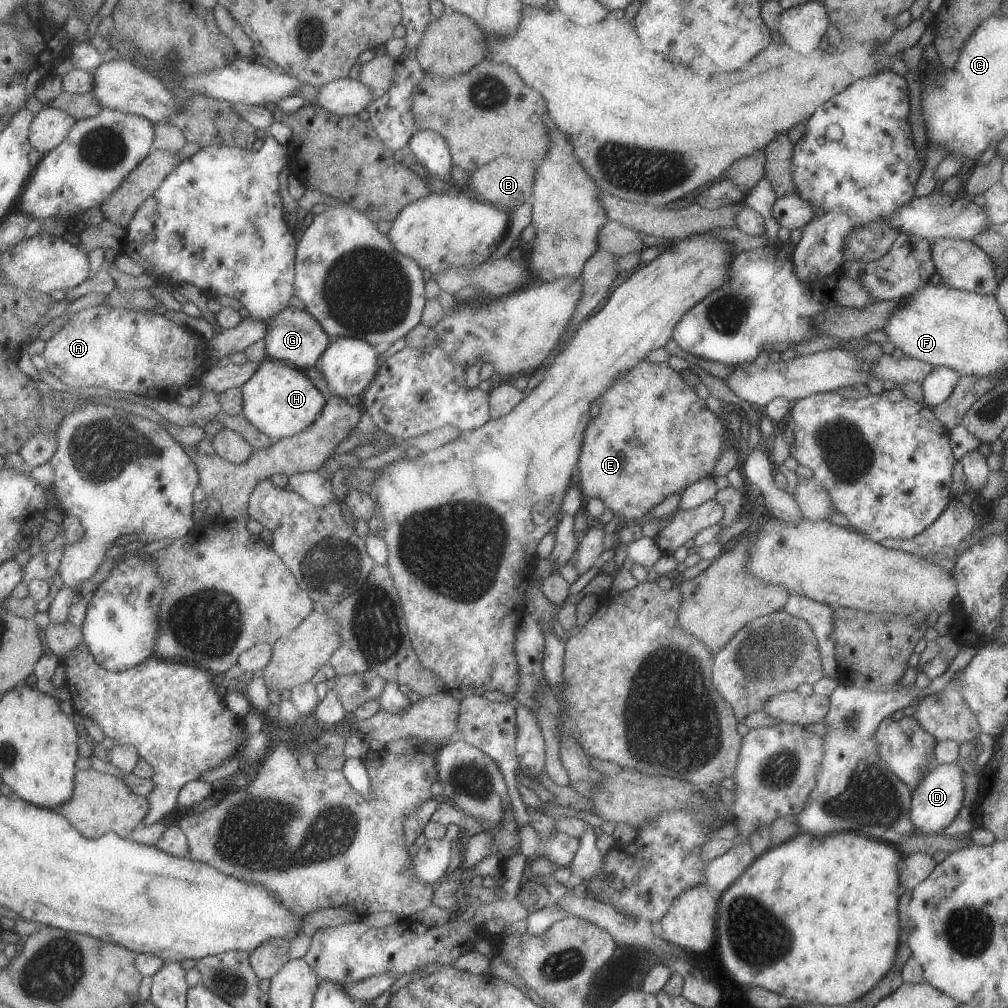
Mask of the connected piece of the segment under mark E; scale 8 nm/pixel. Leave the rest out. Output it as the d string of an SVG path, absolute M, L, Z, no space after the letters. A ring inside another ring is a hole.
M646 361L636 363L634 368L631 368L627 375L619 376L602 396L599 396L598 401L599 412L595 417L591 417L590 424L587 424L586 431L583 432L583 451L582 456L579 456L579 486L583 490L585 500L593 498L599 499L603 505L617 518L620 518L622 523L633 523L643 519L643 516L656 505L660 504L667 496L672 494L682 494L684 490L701 478L711 477L711 470L715 466L715 462L719 460L719 456L723 454L723 438L725 438L725 428L721 424L721 420L715 416L715 413L708 410L704 400L695 394L692 386L683 382L683 378L679 373L674 372L669 368L667 363L656 363Z

